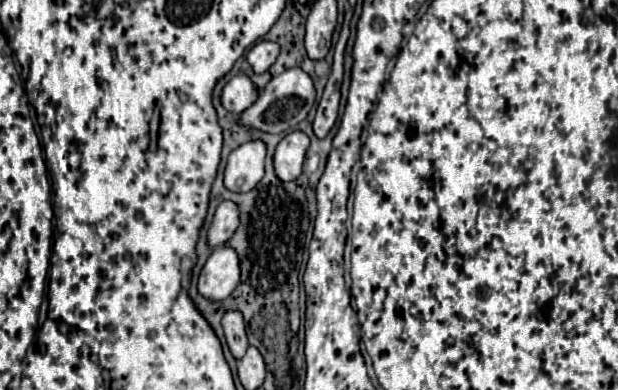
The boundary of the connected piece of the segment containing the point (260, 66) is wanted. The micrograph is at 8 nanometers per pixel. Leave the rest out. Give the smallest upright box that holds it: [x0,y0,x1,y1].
[246,41,280,73]

